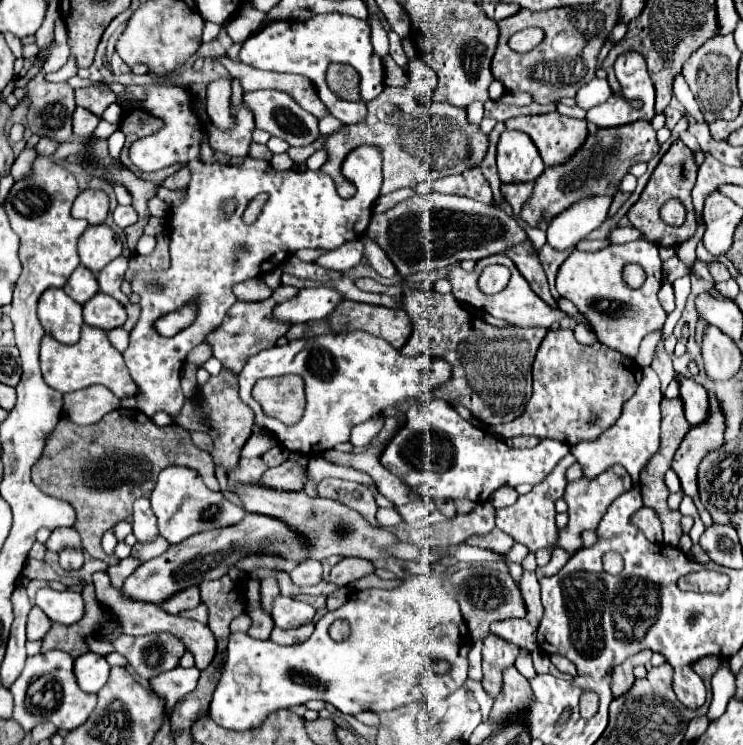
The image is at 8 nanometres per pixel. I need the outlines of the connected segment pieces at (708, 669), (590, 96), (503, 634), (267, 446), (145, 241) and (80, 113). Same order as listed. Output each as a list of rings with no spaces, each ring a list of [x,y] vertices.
[[[708,655],[708,657],[702,657],[698,659],[694,665],[694,671],[700,675],[704,685],[707,689],[707,697],[704,705],[700,707],[700,715],[706,715],[706,709],[708,709],[708,703],[711,703],[712,700],[712,690],[710,680],[712,675],[716,673],[716,669],[720,667],[720,657],[714,657],[714,655]]]
[[[592,79],[588,85],[584,85],[578,93],[576,93],[576,105],[580,105],[584,111],[592,109],[594,105],[604,103],[608,97],[612,95],[612,89],[608,85],[606,79]]]
[[[526,619],[496,621],[490,625],[490,631],[500,639],[518,645],[520,649],[528,649],[528,651],[536,649],[536,627],[530,625]]]
[[[266,433],[252,435],[252,437],[246,441],[244,449],[242,449],[242,457],[260,457],[260,455],[264,455],[266,451],[270,451],[274,445],[276,445],[276,441],[274,441],[270,435],[266,435]]]
[[[142,235],[138,245],[136,245],[136,253],[138,255],[150,255],[156,247],[156,239],[154,237],[148,237],[148,235]]]
[[[76,107],[76,111],[74,111],[74,135],[76,137],[88,139],[94,133],[94,129],[98,127],[98,123],[100,123],[100,117]]]

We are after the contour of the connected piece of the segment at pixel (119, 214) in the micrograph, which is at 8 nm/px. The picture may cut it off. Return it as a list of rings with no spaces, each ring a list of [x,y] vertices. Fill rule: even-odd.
[[[118,205],[116,209],[114,209],[114,223],[118,225],[118,227],[130,227],[130,225],[134,225],[138,221],[138,215],[136,215],[136,211],[134,211],[134,207],[122,207],[122,205]]]

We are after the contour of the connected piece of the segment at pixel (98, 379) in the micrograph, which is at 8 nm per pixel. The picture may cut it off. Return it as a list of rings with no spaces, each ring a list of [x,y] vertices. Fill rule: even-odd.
[[[84,325],[82,337],[76,345],[62,345],[56,339],[44,335],[42,347],[40,347],[40,365],[42,365],[44,381],[60,393],[72,393],[72,391],[100,383],[108,387],[118,399],[136,395],[136,383],[132,383],[132,377],[128,375],[122,353],[112,347],[112,343],[106,337],[106,331],[98,327]]]

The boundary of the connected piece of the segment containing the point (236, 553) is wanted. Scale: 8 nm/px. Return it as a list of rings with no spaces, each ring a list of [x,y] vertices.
[[[246,515],[236,525],[224,529],[212,529],[198,535],[188,537],[184,543],[170,547],[160,557],[142,563],[126,581],[124,581],[124,595],[132,595],[132,599],[144,599],[148,603],[160,603],[166,597],[182,591],[186,587],[198,585],[200,581],[214,581],[228,573],[230,565],[236,565],[240,557],[252,553],[268,553],[268,555],[282,555],[286,559],[304,561],[304,541],[296,531],[288,531],[284,523],[276,523],[276,519],[268,519],[264,515]]]

